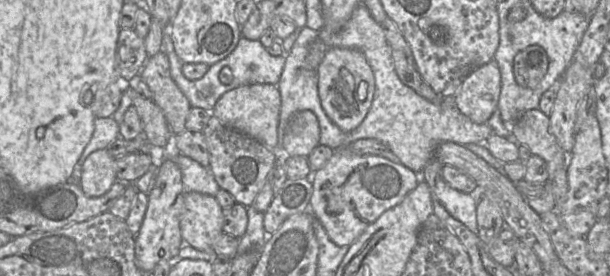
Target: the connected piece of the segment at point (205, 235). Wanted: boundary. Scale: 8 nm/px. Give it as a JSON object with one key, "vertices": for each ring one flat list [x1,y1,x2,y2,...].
{"vertices":[[198,192,184,193,180,231,184,242,203,252,212,252,212,245,223,231,223,209,215,197]]}

